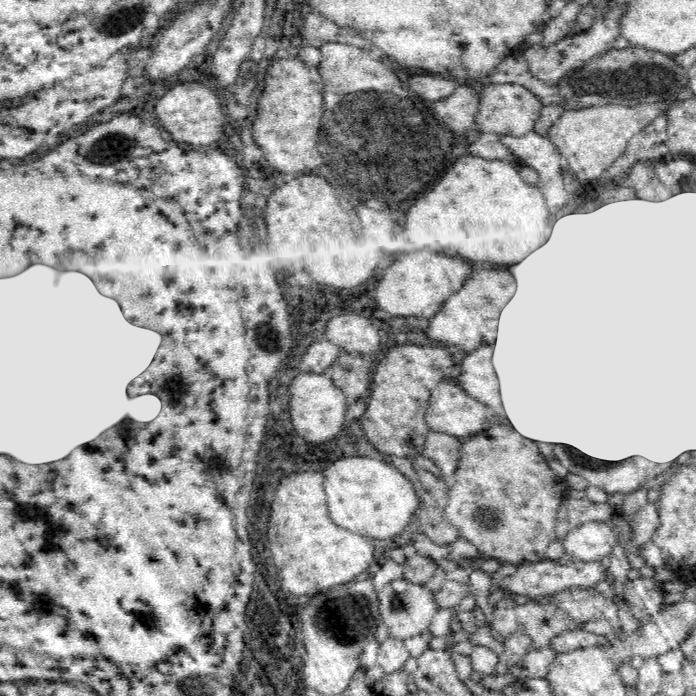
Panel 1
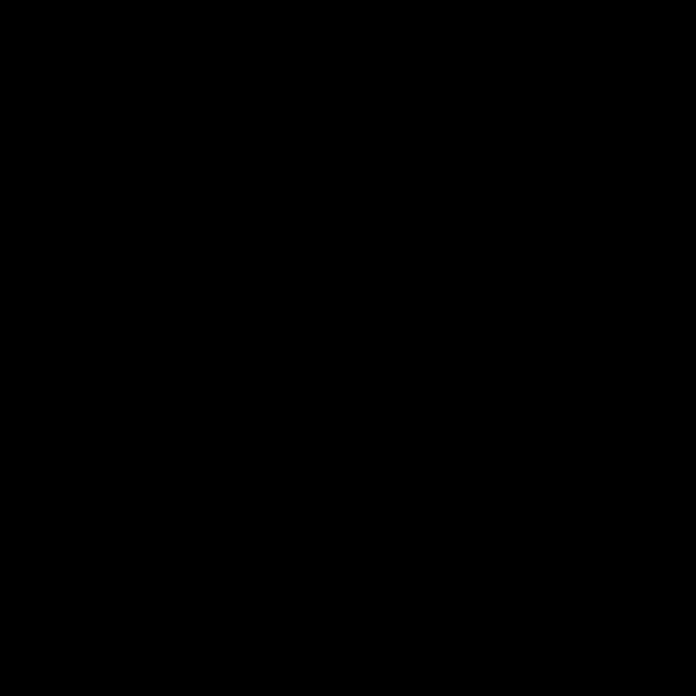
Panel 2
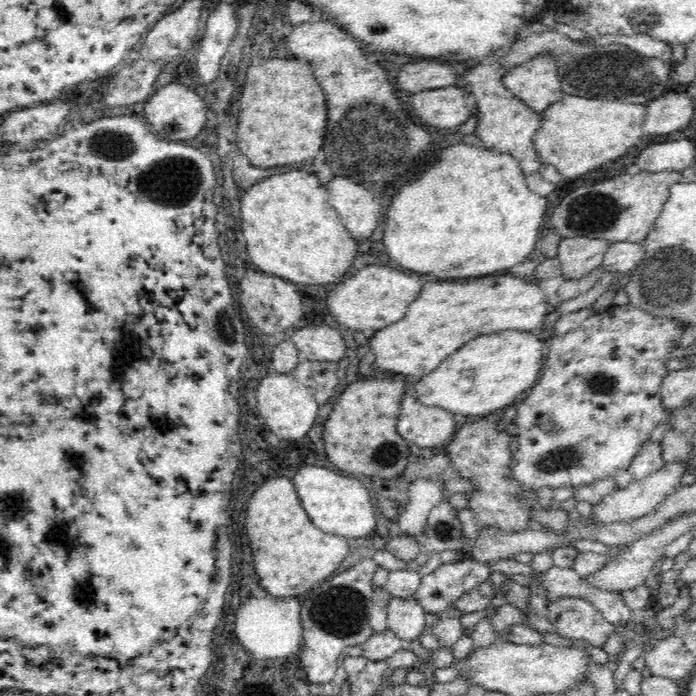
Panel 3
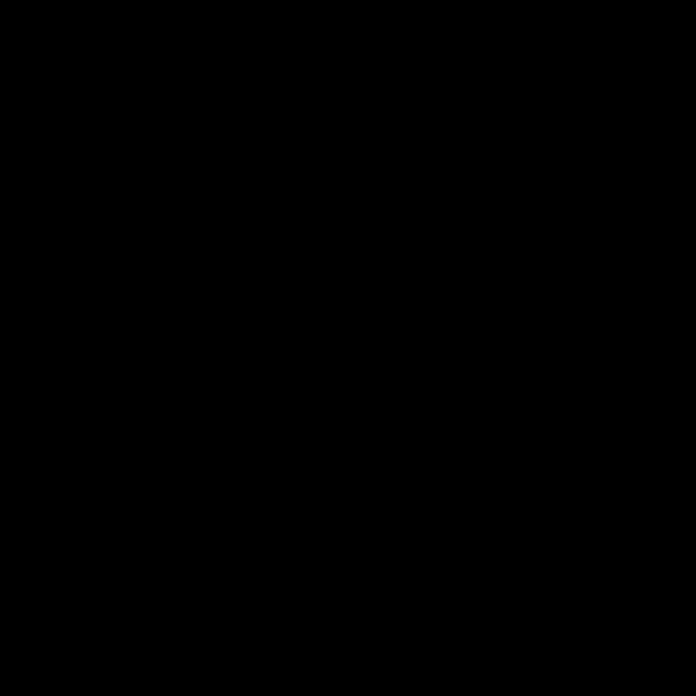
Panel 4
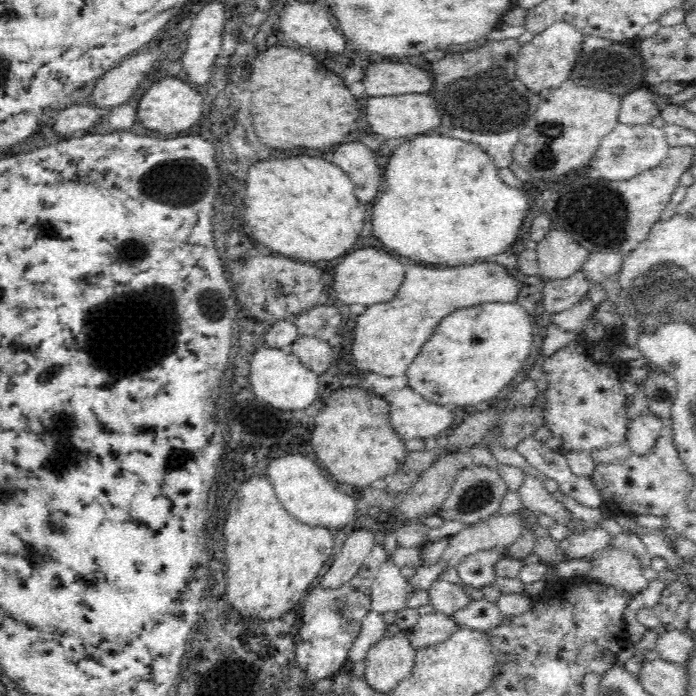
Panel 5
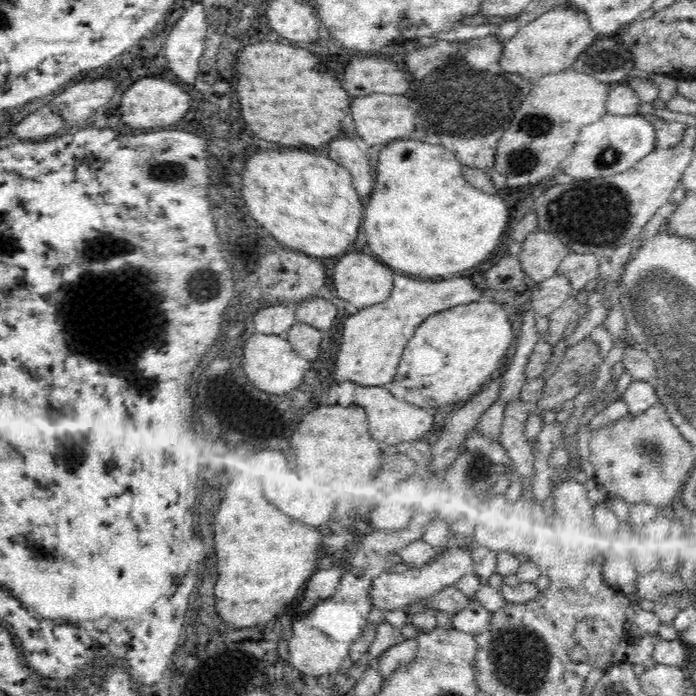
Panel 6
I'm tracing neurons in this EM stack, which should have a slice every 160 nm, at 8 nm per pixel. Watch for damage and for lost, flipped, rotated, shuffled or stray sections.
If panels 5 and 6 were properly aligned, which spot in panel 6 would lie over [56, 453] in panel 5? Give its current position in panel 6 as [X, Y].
[66, 450]

